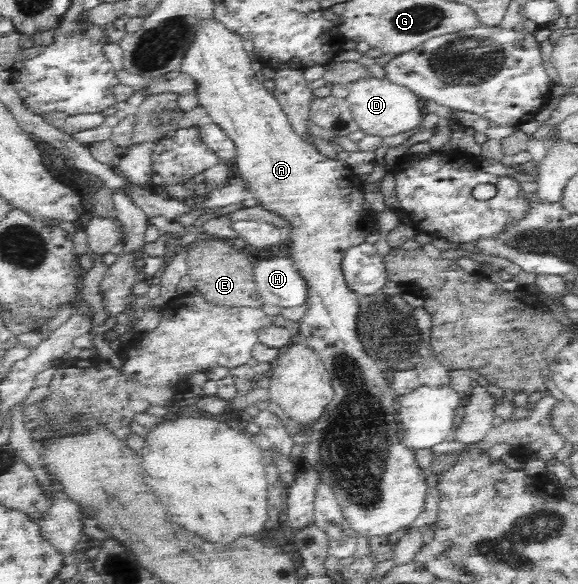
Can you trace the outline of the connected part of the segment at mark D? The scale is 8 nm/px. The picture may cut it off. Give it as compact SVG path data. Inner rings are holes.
M362 78L356 82L348 83L348 96L345 100L350 106L354 120L359 130L365 135L385 138L414 129L422 121L422 113L418 107L417 95L406 88L392 84L380 78Z

